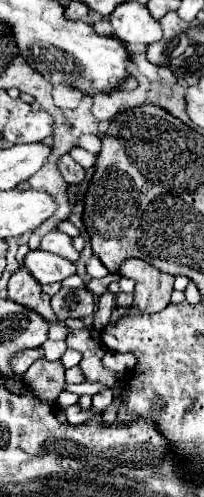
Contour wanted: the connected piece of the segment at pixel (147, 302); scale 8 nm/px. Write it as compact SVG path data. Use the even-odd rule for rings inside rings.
M127 260L119 268L119 274L135 280L133 306L141 312L155 314L169 304L173 292L173 276L153 268L151 264L145 264L143 260Z

